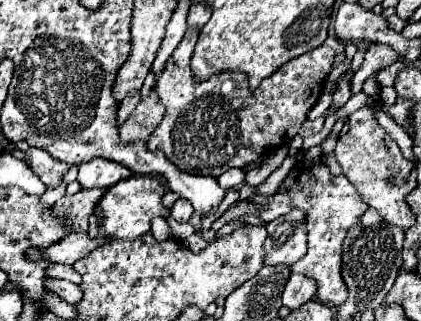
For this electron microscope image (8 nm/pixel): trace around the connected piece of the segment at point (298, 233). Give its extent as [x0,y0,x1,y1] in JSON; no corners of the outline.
[265,208,307,266]

